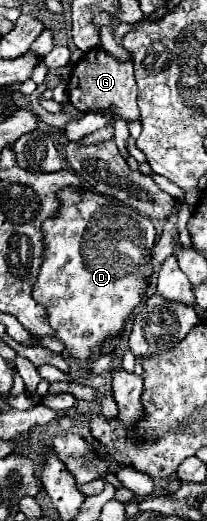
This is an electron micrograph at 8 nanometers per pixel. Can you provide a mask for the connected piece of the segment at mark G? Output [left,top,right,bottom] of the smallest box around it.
[67,46,139,144]

